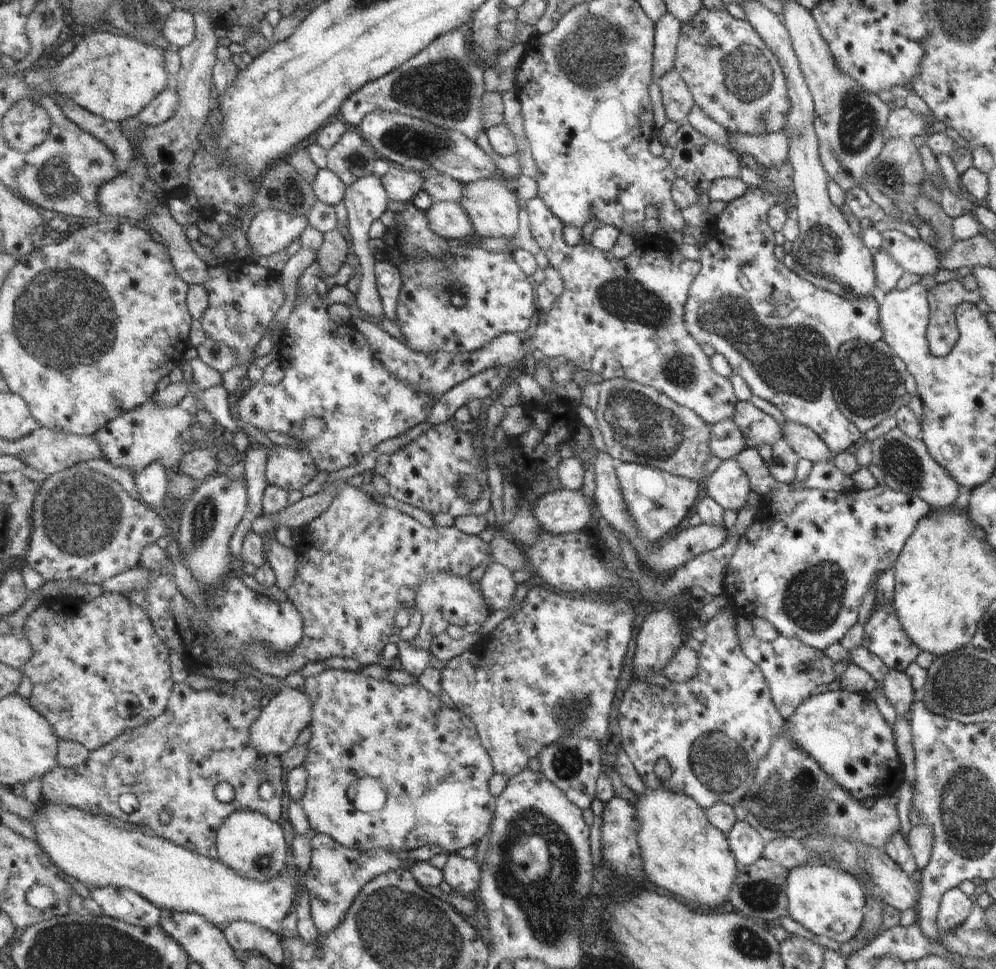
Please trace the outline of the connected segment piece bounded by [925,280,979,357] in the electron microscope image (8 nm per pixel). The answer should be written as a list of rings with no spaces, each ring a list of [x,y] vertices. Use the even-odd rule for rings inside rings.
[[[959,280],[936,284],[925,292],[929,310],[926,327],[927,345],[935,357],[943,357],[951,351],[959,338],[955,306],[961,302],[975,305],[979,300],[979,294],[963,288]]]

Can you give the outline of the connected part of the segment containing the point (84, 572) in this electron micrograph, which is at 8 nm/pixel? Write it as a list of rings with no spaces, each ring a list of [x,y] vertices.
[[[78,464],[64,472],[43,477],[39,488],[32,515],[34,530],[25,562],[37,570],[46,581],[77,580],[81,583],[101,585],[101,582],[109,578],[140,567],[143,548],[156,544],[155,542],[167,533],[163,518],[155,510],[131,498],[113,478],[103,478],[87,466]]]

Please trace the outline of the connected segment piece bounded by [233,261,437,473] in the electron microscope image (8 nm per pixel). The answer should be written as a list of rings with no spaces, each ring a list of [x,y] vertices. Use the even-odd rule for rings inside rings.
[[[314,261],[298,278],[298,287],[301,289],[304,300],[290,314],[281,333],[283,342],[291,342],[291,344],[278,344],[277,347],[282,353],[284,379],[275,385],[257,381],[244,396],[237,399],[233,411],[235,417],[243,421],[243,425],[249,424],[264,434],[276,431],[280,434],[303,436],[303,425],[306,423],[307,416],[321,418],[327,424],[323,434],[319,438],[303,436],[301,442],[305,442],[318,469],[330,473],[359,464],[363,456],[372,454],[381,442],[397,438],[409,432],[411,428],[419,426],[421,422],[427,421],[431,415],[431,408],[435,406],[437,400],[433,396],[427,396],[427,392],[417,392],[413,386],[397,380],[369,346],[359,348],[357,344],[345,342],[345,338],[341,338],[339,334],[341,322],[337,323],[331,318],[329,308],[332,304],[327,304],[332,287],[323,278],[325,276],[325,270]]]

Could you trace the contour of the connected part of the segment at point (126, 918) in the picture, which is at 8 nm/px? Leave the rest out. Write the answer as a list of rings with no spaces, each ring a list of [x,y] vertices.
[[[91,886],[88,889],[89,896],[107,917],[142,928],[152,928],[161,923],[162,910],[129,888]]]

